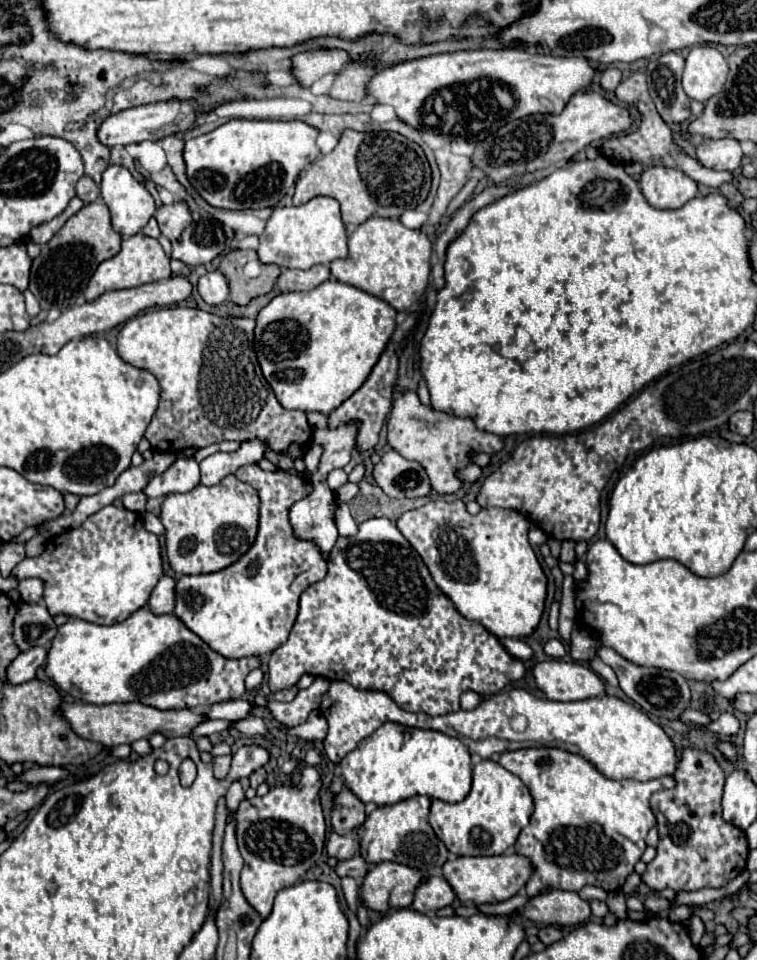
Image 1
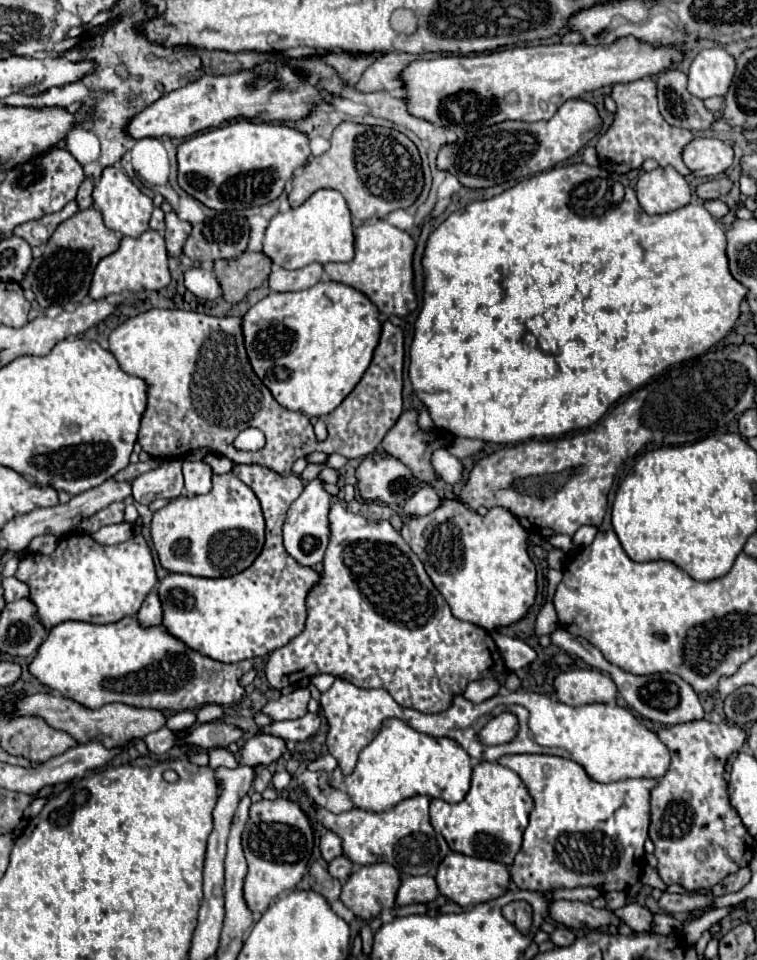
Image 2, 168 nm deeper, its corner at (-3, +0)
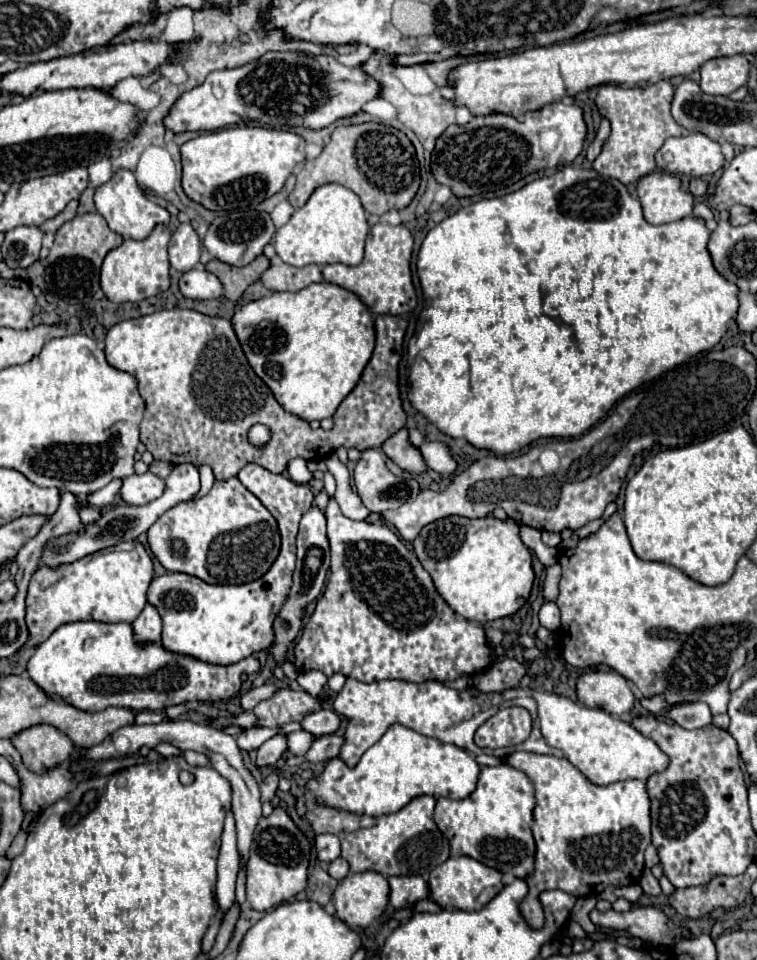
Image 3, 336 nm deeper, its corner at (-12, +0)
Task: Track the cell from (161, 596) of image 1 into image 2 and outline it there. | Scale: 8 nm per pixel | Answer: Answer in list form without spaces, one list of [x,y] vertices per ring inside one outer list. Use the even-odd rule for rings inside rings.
[[[151,590],[151,594],[145,598],[137,618],[139,618],[141,626],[157,626],[163,622],[163,608],[161,608],[161,600],[159,600],[157,590]]]

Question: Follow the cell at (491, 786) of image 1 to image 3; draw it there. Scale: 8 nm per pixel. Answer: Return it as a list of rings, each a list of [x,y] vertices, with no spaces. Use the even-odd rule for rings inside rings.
[[[484,766],[478,778],[476,790],[464,800],[438,798],[434,810],[434,822],[446,826],[444,834],[456,854],[470,856],[502,874],[510,872],[516,878],[526,880],[534,872],[536,846],[532,838],[532,810],[534,810],[534,784],[530,778],[508,766]]]

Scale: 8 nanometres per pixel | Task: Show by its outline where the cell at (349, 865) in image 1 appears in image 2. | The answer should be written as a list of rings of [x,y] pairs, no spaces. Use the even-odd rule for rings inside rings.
[[[339,856],[339,858],[335,858],[335,860],[329,862],[329,874],[333,878],[339,878],[341,882],[345,882],[349,878],[351,868],[353,868],[353,862],[347,856]]]

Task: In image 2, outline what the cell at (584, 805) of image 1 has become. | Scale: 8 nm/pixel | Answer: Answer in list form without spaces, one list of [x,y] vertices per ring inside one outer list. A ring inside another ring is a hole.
[[[513,754],[503,756],[497,762],[519,774],[519,778],[523,780],[523,784],[535,800],[535,808],[529,814],[529,826],[523,834],[523,846],[511,866],[513,882],[521,890],[545,892],[549,888],[593,886],[601,894],[607,894],[611,890],[627,890],[639,880],[645,856],[643,844],[649,838],[647,830],[651,822],[649,796],[653,786],[657,786],[657,780],[643,778],[599,784],[587,776],[581,764],[545,754]]]

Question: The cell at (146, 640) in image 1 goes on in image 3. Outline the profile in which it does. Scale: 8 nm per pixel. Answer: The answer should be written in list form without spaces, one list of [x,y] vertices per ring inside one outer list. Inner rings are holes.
[[[70,622],[62,624],[48,640],[36,646],[32,658],[28,660],[28,674],[32,682],[44,690],[48,696],[60,696],[70,706],[84,712],[102,712],[108,706],[140,710],[164,710],[182,702],[216,702],[230,700],[240,692],[240,674],[258,672],[260,664],[254,656],[248,656],[230,666],[214,666],[200,662],[190,656],[180,656],[162,648],[162,644],[136,646],[132,638],[132,626],[126,622],[106,624],[106,622]]]

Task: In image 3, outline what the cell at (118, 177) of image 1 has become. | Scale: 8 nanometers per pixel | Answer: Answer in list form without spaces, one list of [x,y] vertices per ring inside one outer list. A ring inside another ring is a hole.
[[[118,170],[106,184],[96,188],[94,194],[94,204],[96,212],[108,222],[108,228],[122,238],[132,238],[132,240],[144,240],[156,224],[168,224],[170,213],[166,208],[150,202],[142,190],[138,188],[138,182],[130,170]]]

